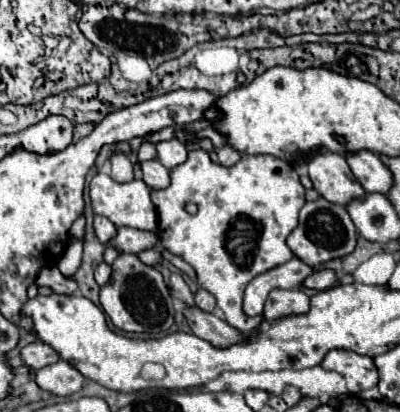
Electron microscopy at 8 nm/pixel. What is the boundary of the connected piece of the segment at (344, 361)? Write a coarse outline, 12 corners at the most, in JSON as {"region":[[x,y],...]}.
{"region":[[333,349],[323,369],[345,377],[349,393],[377,386],[373,359]]}

